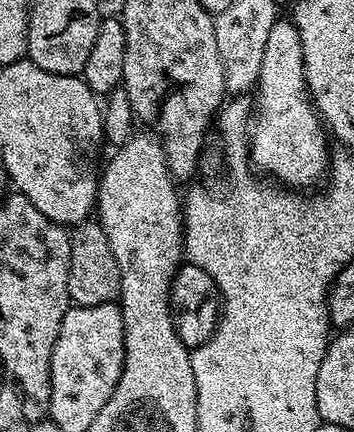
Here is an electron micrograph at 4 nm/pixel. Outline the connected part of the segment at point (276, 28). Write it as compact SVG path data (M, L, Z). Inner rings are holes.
M279 18L271 26L271 31L267 33L267 46L263 46L263 62L255 85L256 92L257 100L255 96L255 111L251 116L249 133L249 159L252 167L258 173L272 178L278 185L288 186L293 190L309 190L320 185L326 179L331 163L330 141L327 139L323 121L313 106L309 89L305 86L303 42L299 38L299 30L292 19Z

